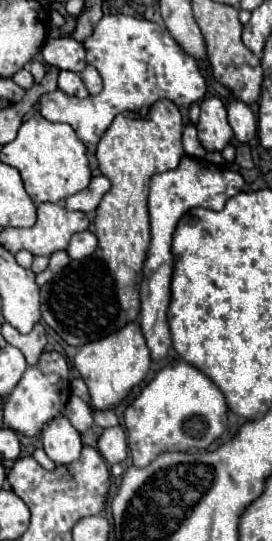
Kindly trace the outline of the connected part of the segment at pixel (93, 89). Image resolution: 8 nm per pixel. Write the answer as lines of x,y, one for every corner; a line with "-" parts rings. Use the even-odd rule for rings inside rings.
88,65
80,75
82,75
82,81
84,81
84,85
86,85
86,89
88,89
90,95
98,95
102,91
100,73
92,65

